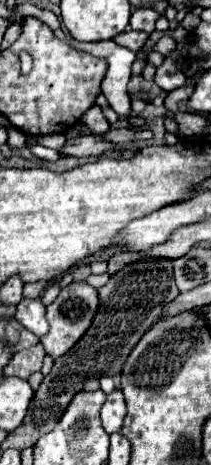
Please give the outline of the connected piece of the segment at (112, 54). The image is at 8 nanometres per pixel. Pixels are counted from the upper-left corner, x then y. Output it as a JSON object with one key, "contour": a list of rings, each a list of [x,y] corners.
{"contour":[[[66,38],[68,44],[76,50],[90,52],[94,56],[106,58],[108,62],[108,74],[102,80],[102,94],[108,98],[112,110],[118,116],[130,116],[130,94],[126,90],[126,84],[130,80],[130,66],[136,58],[132,50],[124,50],[118,46],[114,40],[104,40],[104,42],[78,42],[74,38]]]}

